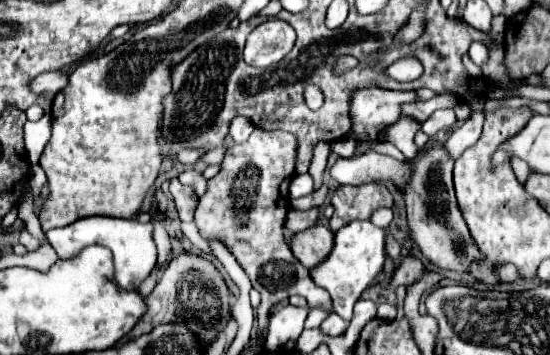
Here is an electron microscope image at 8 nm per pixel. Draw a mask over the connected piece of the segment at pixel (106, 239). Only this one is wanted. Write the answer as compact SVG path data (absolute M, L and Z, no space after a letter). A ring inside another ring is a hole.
M87 217L67 227L47 231L49 245L57 251L59 259L77 257L87 245L103 245L113 253L115 281L123 289L137 289L141 281L151 273L157 261L157 249L153 241L153 223L141 223L137 219L111 219L111 217Z

